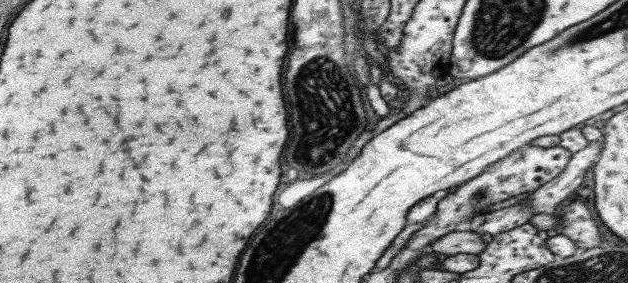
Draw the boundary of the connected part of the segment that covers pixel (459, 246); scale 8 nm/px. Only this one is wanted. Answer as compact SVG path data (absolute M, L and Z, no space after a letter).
M467 230L463 232L454 231L442 238L437 238L428 249L437 252L442 257L458 253L477 254L479 256L487 245L487 240L484 239L483 235Z

